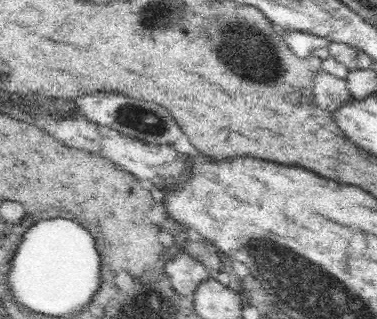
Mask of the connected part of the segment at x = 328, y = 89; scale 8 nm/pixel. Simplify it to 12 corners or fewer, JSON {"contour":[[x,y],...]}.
{"contour":[[324,71],[313,93],[333,115],[353,101],[346,80]]}

